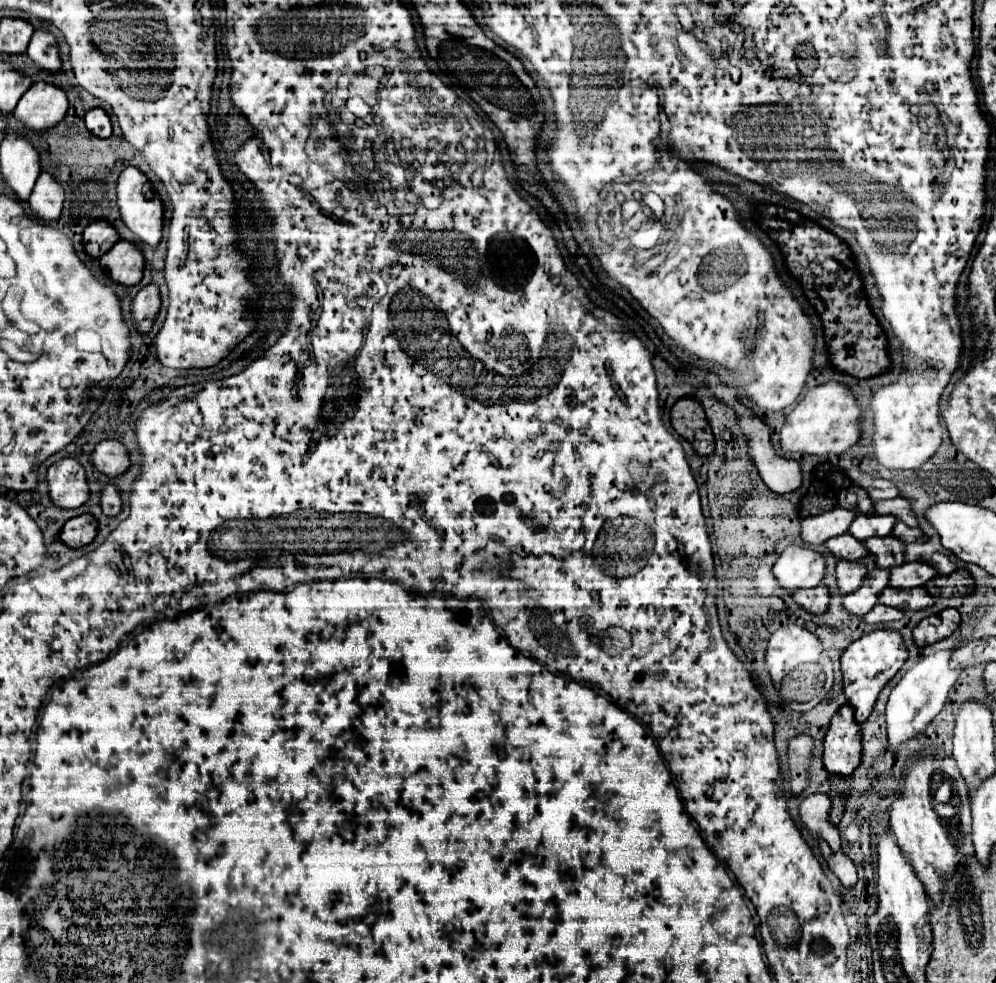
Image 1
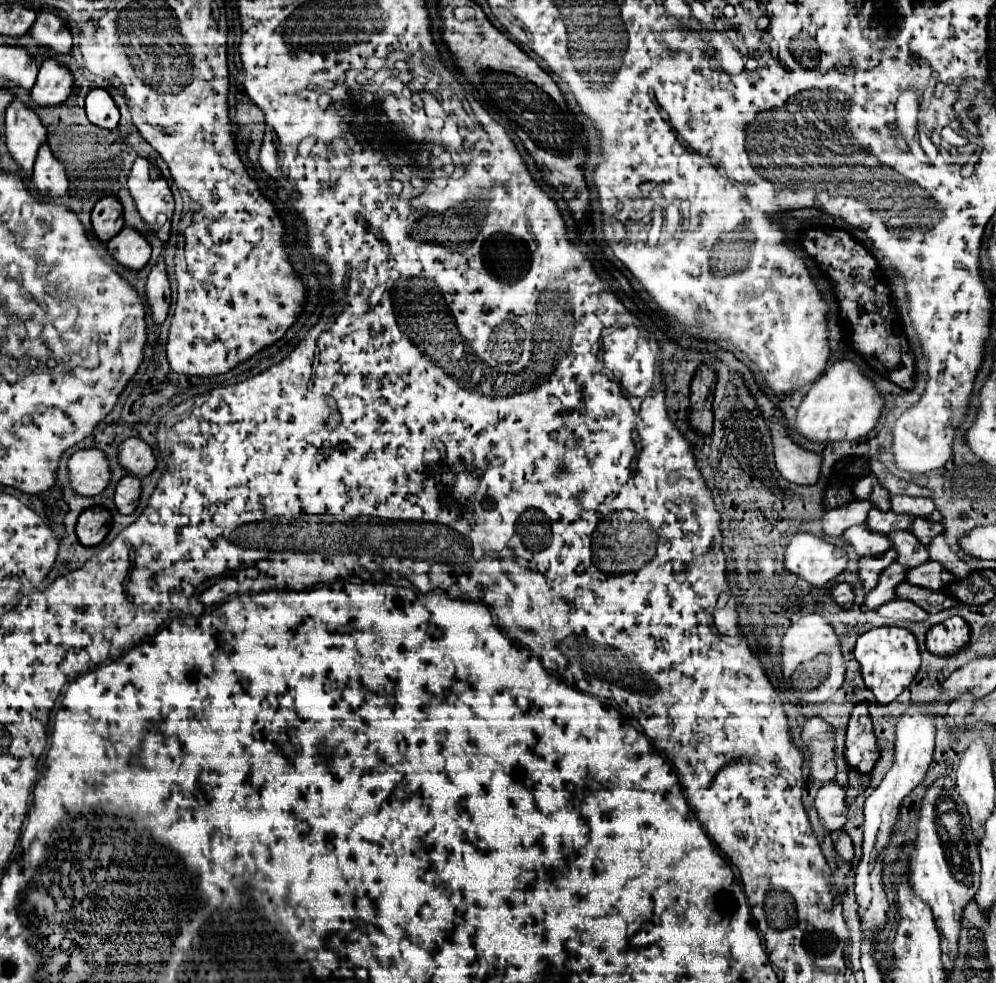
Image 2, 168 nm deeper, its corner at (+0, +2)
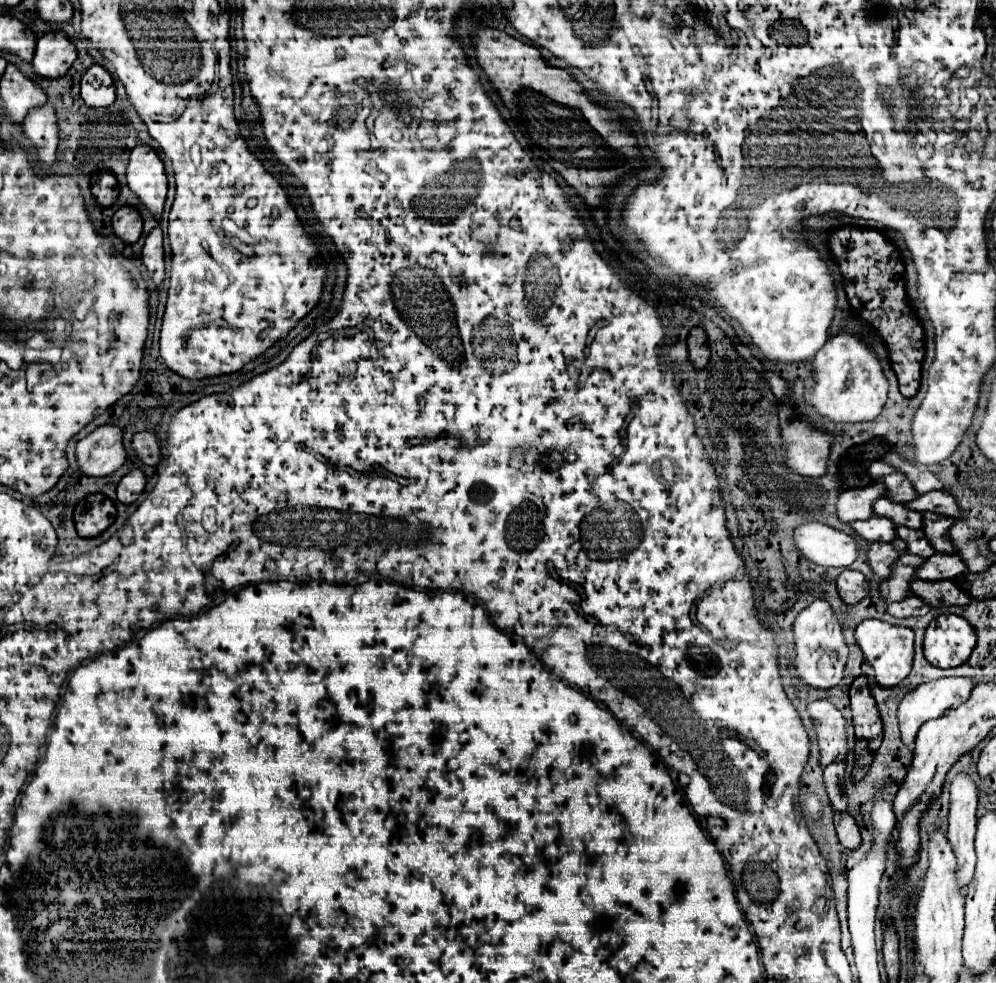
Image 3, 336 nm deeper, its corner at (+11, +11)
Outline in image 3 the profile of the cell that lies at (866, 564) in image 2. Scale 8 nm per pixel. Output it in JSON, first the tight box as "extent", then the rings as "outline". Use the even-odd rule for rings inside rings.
{"extent":[868,537,908,579],"outline":[[[896,537],[890,543],[872,543],[870,551],[868,551],[872,571],[882,579],[888,577],[888,573],[892,573],[894,561],[896,561],[896,557],[900,557],[900,553],[908,553],[906,545],[900,537]]]}

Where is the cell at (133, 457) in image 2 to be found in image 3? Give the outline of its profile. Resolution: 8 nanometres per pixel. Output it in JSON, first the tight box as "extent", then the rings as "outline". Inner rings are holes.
{"extent":[132,431,162,465],"outline":[[[152,431],[136,433],[134,441],[132,441],[132,447],[138,453],[138,457],[142,459],[142,463],[146,463],[146,465],[158,465],[162,461],[158,437]]]}

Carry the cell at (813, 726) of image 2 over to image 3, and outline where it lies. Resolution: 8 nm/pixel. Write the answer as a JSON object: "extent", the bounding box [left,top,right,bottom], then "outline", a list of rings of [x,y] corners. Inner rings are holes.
{"extent":[808,701,848,767],"outline":[[[814,701],[808,705],[808,713],[814,719],[820,745],[820,765],[826,767],[832,761],[844,759],[848,753],[846,745],[846,719],[830,701]]]}

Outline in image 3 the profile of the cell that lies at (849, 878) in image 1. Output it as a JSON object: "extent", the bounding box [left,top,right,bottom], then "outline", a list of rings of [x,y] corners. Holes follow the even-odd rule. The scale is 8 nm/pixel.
{"extent":[834,811,862,849],"outline":[[[836,811],[836,815],[834,815],[834,825],[836,825],[838,839],[840,839],[840,843],[842,843],[846,849],[858,849],[858,847],[860,847],[860,843],[862,843],[860,827],[858,827],[858,823],[854,821],[852,815],[848,815],[846,811]]]}

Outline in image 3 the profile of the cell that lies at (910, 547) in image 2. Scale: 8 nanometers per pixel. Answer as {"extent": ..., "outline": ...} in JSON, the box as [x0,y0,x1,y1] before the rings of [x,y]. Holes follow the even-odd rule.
{"extent":[896,525,936,559],"outline":[[[900,525],[896,531],[898,531],[898,537],[906,541],[910,553],[916,553],[916,555],[920,555],[920,557],[924,557],[924,559],[928,559],[928,557],[932,557],[932,553],[936,553],[934,547],[930,545],[930,541],[926,539],[924,531],[908,529],[908,527],[904,527],[904,525]]]}

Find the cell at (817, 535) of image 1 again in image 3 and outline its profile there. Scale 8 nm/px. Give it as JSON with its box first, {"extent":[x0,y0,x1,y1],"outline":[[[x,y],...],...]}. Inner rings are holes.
{"extent":[838,483,886,523],"outline":[[[874,483],[868,487],[860,487],[860,489],[846,489],[840,499],[838,499],[838,517],[844,523],[852,523],[852,521],[864,521],[870,519],[872,513],[872,505],[878,497],[882,497],[886,493],[886,485],[884,483]]]}

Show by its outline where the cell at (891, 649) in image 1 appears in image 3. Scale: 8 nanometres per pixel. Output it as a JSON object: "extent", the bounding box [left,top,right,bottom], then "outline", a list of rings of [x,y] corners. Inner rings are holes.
{"extent":[856,619,914,687],"outline":[[[868,619],[856,627],[856,641],[858,641],[866,661],[876,669],[878,685],[894,687],[910,673],[912,659],[914,659],[914,633],[912,633],[912,629],[890,625],[890,623],[878,621],[878,619]]]}

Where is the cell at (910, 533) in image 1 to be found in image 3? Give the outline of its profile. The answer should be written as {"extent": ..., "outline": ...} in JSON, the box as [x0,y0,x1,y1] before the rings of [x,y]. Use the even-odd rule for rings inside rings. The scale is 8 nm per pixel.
{"extent":[924,513,956,553],"outline":[[[924,513],[924,533],[936,551],[956,553],[956,547],[952,547],[948,541],[948,529],[952,523],[954,523],[954,519],[950,519],[950,517]]]}

